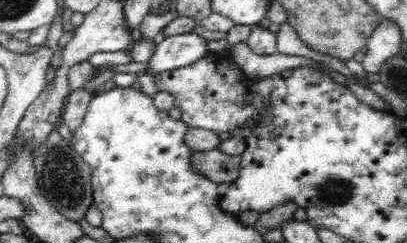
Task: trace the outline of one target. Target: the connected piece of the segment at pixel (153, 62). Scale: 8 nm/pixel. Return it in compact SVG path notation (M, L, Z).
M192 32L164 38L151 53L146 74L156 79L158 75L196 63L206 51L206 40Z

